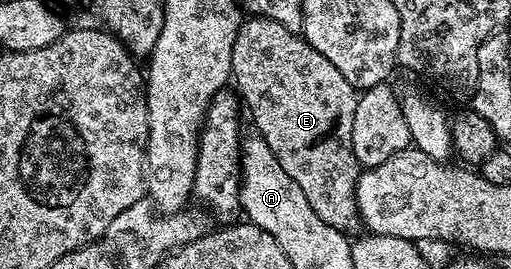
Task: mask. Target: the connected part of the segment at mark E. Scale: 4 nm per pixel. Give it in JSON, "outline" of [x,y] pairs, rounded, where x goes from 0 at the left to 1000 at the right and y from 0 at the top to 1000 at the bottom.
{"outline":[[[487,59],[483,71],[472,74],[470,112],[458,145],[452,297],[458,316],[462,309],[458,331],[481,394],[483,431],[487,420],[493,431],[495,457],[501,461],[499,491],[521,517],[536,591],[544,591],[544,606],[552,606],[552,636],[560,636],[560,651],[568,651],[568,665],[575,665],[575,680],[583,680],[583,695],[591,695],[591,725],[599,725],[599,755],[607,755],[607,770],[614,770],[614,799],[622,799],[622,814],[646,829],[646,844],[654,844],[675,874],[689,874],[697,848],[703,855],[708,825],[705,788],[697,777],[697,665],[701,654],[697,613],[701,617],[701,591],[693,576],[693,483],[699,476],[695,465],[697,420],[701,424],[701,346],[685,309],[677,309],[677,290],[661,268],[661,249],[654,249],[654,234],[646,234],[646,219],[638,219],[638,204],[614,190],[614,175],[607,175],[607,160],[595,149],[587,123],[560,115],[560,100],[552,100],[552,86],[536,86],[536,71]]]}

